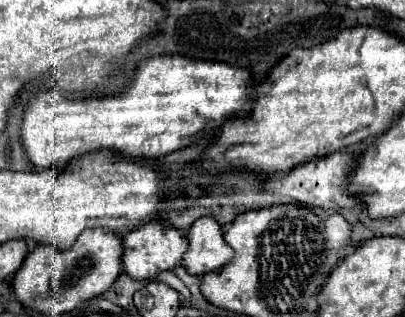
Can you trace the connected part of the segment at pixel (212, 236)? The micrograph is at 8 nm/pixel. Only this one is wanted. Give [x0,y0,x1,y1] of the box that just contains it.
[182,216,234,276]

